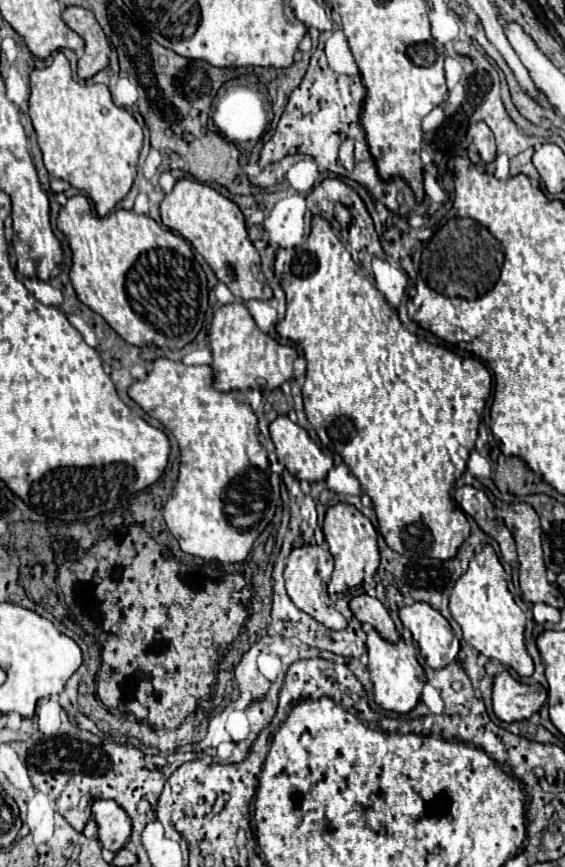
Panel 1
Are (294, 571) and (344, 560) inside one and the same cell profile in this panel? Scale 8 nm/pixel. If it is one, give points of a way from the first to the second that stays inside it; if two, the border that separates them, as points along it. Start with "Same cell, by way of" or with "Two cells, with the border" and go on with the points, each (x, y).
Two cells, with the border (325, 545), (331, 551), (331, 554), (334, 558), (334, 572), (330, 583), (328, 583), (328, 593), (330, 593)

